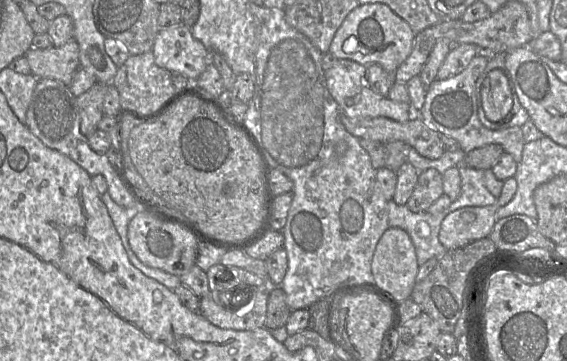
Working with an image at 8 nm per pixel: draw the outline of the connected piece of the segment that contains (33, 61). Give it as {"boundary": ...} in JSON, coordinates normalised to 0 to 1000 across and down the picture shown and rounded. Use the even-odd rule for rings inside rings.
{"boundary":[[[131,108],[106,130],[53,133],[44,158],[55,205],[65,219],[95,219],[118,238],[132,197],[141,188],[139,125]]]}

